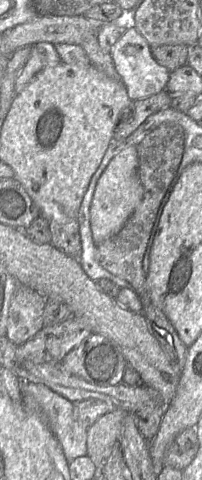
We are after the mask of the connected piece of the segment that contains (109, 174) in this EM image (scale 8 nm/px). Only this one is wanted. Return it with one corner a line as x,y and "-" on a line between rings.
129,146
112,158
100,176
91,204
91,229
96,245
118,234
141,203
144,196
144,187
138,175
138,164
137,147

